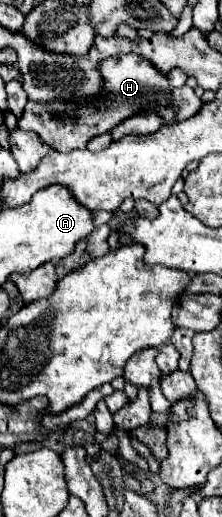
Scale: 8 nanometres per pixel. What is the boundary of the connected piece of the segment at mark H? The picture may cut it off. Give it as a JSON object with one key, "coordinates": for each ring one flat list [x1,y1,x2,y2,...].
{"coordinates":[[125,54,117,58,109,58,101,62,101,74,105,78,105,94,103,102,93,104,79,104,79,102,27,102,23,118,19,120,19,128,37,132,53,150,59,152,71,152,71,150,83,150,87,148,87,142,99,134,111,132,119,122,125,118,155,110,165,124,173,124,185,118,191,118,197,114,195,110,201,108,201,100,195,96,191,86,175,88,169,84,169,80,155,70,147,60,143,60,137,54]]}

